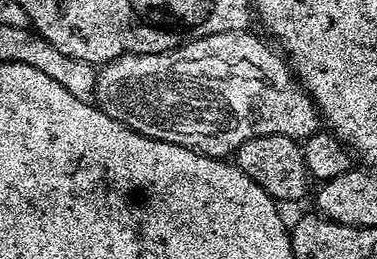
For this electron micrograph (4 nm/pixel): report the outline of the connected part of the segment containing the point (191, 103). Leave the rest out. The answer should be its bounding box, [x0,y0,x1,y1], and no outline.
[93,30,320,158]

